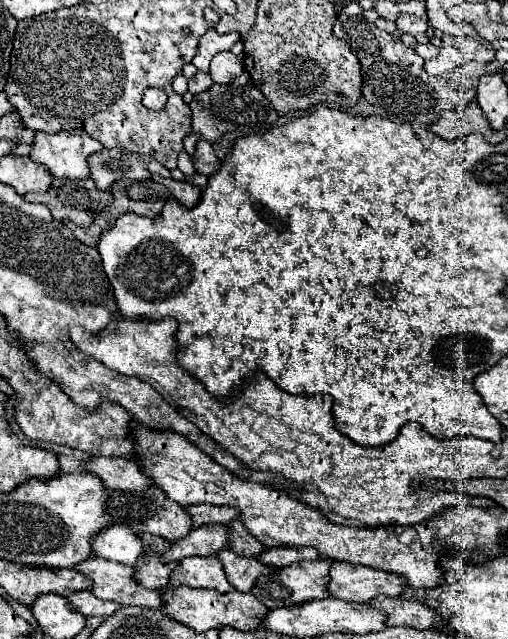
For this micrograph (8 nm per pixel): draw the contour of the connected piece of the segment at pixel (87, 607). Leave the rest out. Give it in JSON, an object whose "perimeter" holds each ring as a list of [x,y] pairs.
{"perimeter":[[[85,590],[85,592],[77,592],[69,596],[69,602],[85,616],[99,616],[99,618],[107,618],[111,616],[119,604],[115,602],[107,602],[107,600],[99,600],[93,592]]]}

